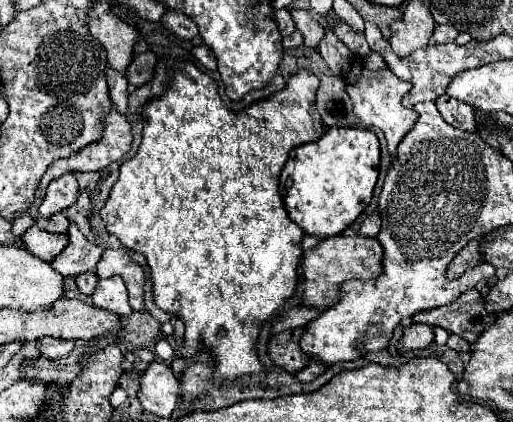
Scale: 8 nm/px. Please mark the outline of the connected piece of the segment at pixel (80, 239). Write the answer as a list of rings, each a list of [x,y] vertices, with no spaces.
[[[70,223],[70,229],[68,229],[68,237],[70,237],[70,243],[66,245],[66,249],[52,261],[52,267],[64,275],[64,277],[76,277],[84,271],[96,271],[96,263],[102,259],[102,253],[104,249],[90,243],[82,233],[80,229],[76,227],[76,223]]]

